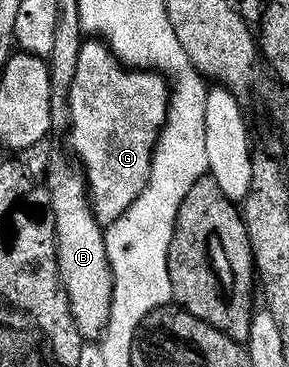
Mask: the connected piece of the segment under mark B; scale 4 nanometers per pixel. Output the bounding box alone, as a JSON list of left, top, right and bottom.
[47,153,114,341]

